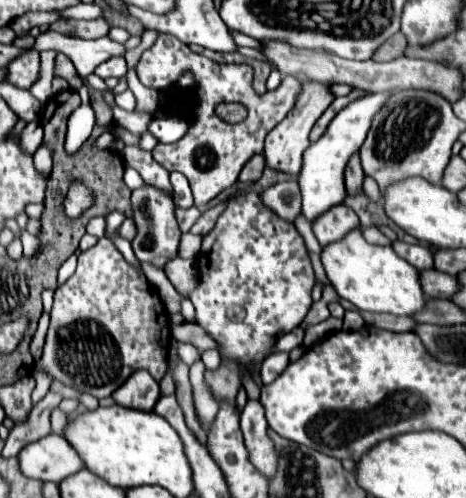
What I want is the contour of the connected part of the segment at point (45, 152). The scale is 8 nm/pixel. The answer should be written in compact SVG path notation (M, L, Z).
M41 146L35 156L33 156L33 162L37 166L37 172L41 172L43 176L49 176L49 170L51 170L51 150Z

